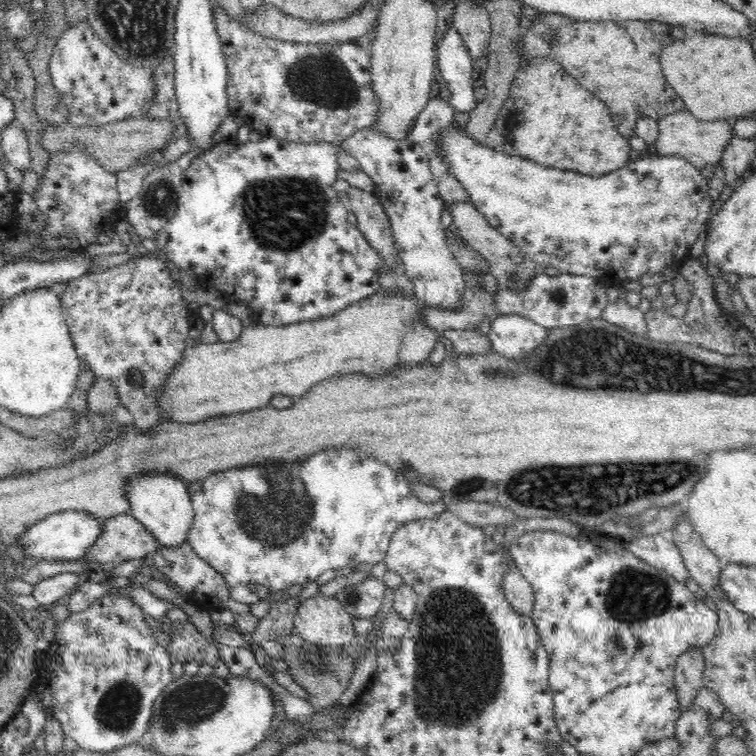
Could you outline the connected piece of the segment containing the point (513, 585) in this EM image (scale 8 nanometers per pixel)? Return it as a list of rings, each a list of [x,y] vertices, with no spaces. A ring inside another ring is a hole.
[[[512,556],[507,559],[508,570],[504,574],[502,588],[505,597],[511,607],[522,614],[522,616],[532,616],[534,606],[534,593],[531,584],[522,576],[519,568],[514,564]]]

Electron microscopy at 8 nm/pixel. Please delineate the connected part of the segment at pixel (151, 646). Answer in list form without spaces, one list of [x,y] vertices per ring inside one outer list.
[[[120,589],[100,596],[82,612],[71,613],[57,628],[52,642],[54,660],[46,668],[44,682],[50,684],[56,700],[54,718],[60,721],[64,736],[70,736],[78,748],[107,753],[143,738],[151,721],[154,701],[173,679],[170,667],[174,660],[167,648],[154,639],[153,631],[144,621],[143,608]]]

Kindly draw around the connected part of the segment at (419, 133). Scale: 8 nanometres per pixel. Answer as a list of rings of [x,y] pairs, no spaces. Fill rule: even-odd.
[[[432,94],[408,131],[408,141],[424,147],[436,141],[453,122],[454,110],[441,94]]]

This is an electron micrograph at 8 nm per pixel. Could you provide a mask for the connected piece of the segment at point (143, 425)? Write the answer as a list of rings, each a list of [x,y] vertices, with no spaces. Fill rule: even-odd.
[[[144,255],[131,258],[126,264],[108,268],[106,272],[86,274],[68,283],[60,296],[65,308],[66,322],[81,364],[85,364],[95,380],[111,380],[117,388],[119,404],[129,410],[134,424],[144,433],[151,431],[161,417],[158,396],[170,372],[180,364],[184,354],[184,340],[189,338],[191,326],[189,304],[182,297],[176,275],[161,256]]]

